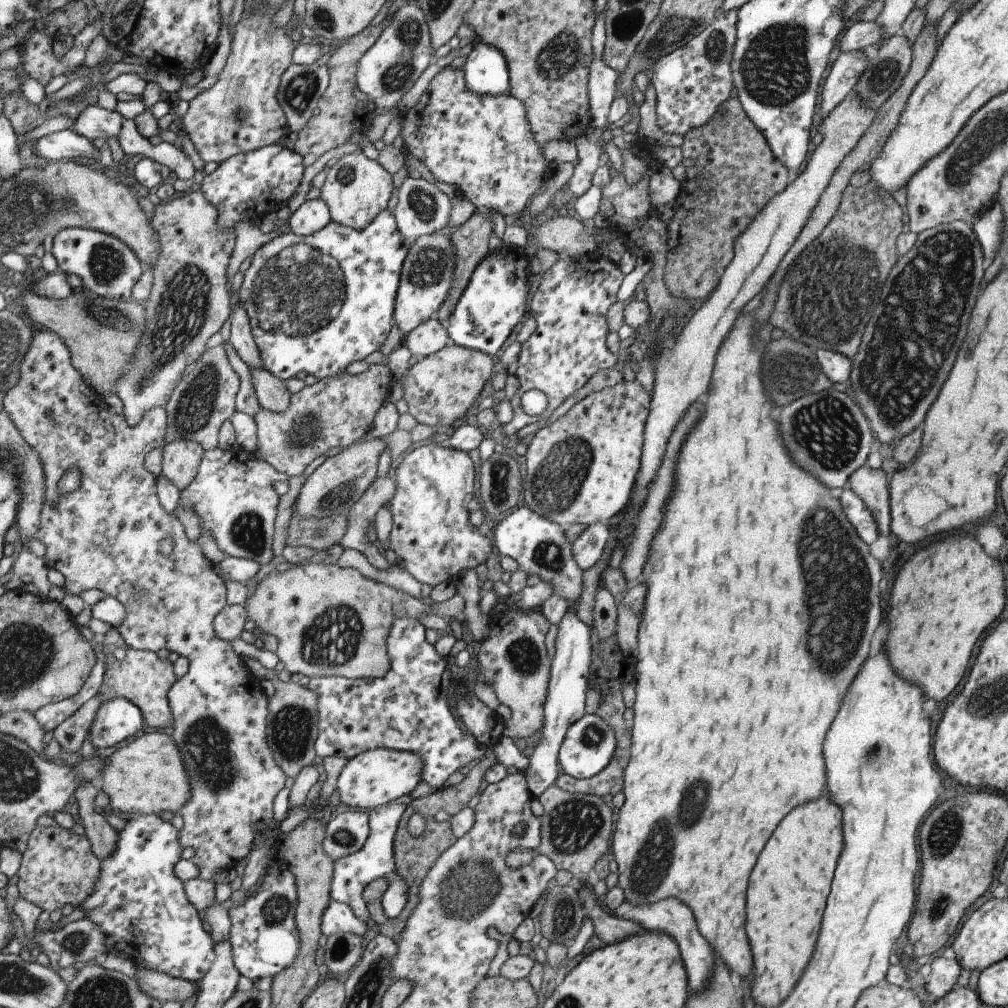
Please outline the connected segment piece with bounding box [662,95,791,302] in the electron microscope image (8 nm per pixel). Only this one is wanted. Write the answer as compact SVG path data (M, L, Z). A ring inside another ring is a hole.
M734 95L717 108L707 124L689 130L682 139L680 148L685 180L681 186L687 196L695 196L693 200L697 202L693 204L697 206L685 204L683 212L673 208L673 216L667 224L662 279L673 298L693 302L705 300L711 294L725 266L733 258L736 238L745 232L773 196L791 184L791 176L771 154L765 138L746 117ZM705 202L709 202L711 208L703 208ZM677 238L679 246L673 248Z

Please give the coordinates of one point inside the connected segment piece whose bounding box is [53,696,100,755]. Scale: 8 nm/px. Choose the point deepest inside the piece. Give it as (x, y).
(69, 735)

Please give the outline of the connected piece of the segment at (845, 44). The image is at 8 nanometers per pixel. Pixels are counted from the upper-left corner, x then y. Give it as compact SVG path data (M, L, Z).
M861 20L850 23L837 44L840 52L853 52L857 48L871 46L881 38L883 38L883 28L879 28L879 24L875 20Z

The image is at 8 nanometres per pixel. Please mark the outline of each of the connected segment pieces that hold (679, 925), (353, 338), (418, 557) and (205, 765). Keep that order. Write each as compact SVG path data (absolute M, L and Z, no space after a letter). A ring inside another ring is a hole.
M673 898L655 902L655 904L629 904L629 902L623 900L615 908L614 912L614 915L619 920L628 920L629 922L633 922L633 924L641 924L645 930L659 930L659 932L665 932L665 934L673 936L673 940L679 946L681 960L683 960L683 966L685 966L685 972L687 972L687 988L689 988L689 992L697 994L697 992L703 992L707 988L707 984L711 980L715 958L713 958L713 950L709 948L709 944L697 932L693 916L691 916L691 912L689 912L687 906L679 904Z
M386 209L361 230L329 221L309 236L285 232L259 247L243 274L237 296L247 312L263 369L282 381L299 372L323 380L343 374L351 362L380 350L394 325L394 300L407 252L408 243L401 238L393 214Z
M429 443L421 444L419 447L413 448L413 450L406 452L405 456L394 469L395 473L395 490L391 500L389 500L389 512L391 513L391 530L389 530L389 548L391 552L395 554L398 564L403 566L407 572L415 579L420 582L425 590L432 589L438 584L454 584L458 580L459 572L463 569L473 569L476 568L478 564L485 564L485 561L489 556L493 556L493 546L490 544L489 540L479 534L477 528L471 525L468 521L468 512L473 498L473 480L475 480L475 472L473 471L473 462L471 458L463 450L451 450L446 445L441 443Z
M31 330L31 340L29 346L25 348L25 354L21 358L20 364L17 366L17 382L13 384L2 400L2 408L7 412L7 418L11 420L14 428L19 431L21 438L35 449L41 460L41 468L43 468L43 476L45 476L45 494L44 506L41 507L41 516L39 516L39 530L37 530L37 540L45 547L44 562L47 568L53 568L57 572L61 572L64 582L61 586L64 593L79 596L84 590L95 589L108 597L119 600L125 608L125 618L117 628L110 627L110 633L116 632L121 638L121 642L125 643L129 648L142 651L158 651L161 649L175 652L178 656L182 656L188 662L188 669L183 678L176 680L170 687L167 693L167 702L173 716L173 733L170 735L171 740L177 744L177 752L181 752L181 762L185 764L185 772L189 774L189 800L181 806L178 814L183 820L183 826L178 830L177 840L182 843L184 847L189 846L193 848L193 858L190 859L199 872L198 878L201 880L211 880L217 872L221 870L230 870L231 868L239 868L245 861L248 851L251 847L251 840L255 838L255 834L267 826L273 818L273 798L275 794L283 788L284 774L281 768L277 767L271 750L267 748L267 740L265 739L265 719L267 718L267 696L262 691L260 681L253 675L248 674L242 664L241 657L235 655L231 649L231 643L225 642L217 638L213 630L213 619L217 613L225 608L227 605L225 596L225 584L217 576L215 566L209 560L203 557L201 550L196 542L189 542L187 540L185 530L179 524L179 521L169 512L165 512L157 496L155 496L155 483L154 476L145 470L143 466L143 458L149 450L164 446L165 442L165 428L167 428L167 415L165 414L164 407L151 408L149 412L145 412L141 416L141 420L137 424L125 424L125 418L109 412L106 408L97 408L97 412L93 410L93 400L101 400L97 394L93 394L92 388L85 384L81 375L71 366L70 354L65 343L52 332L40 330ZM77 468L81 482L73 492L61 494L57 490L57 480L61 478L61 474L65 470ZM163 538L171 538L173 542L173 550L169 554L159 553L159 542Z

